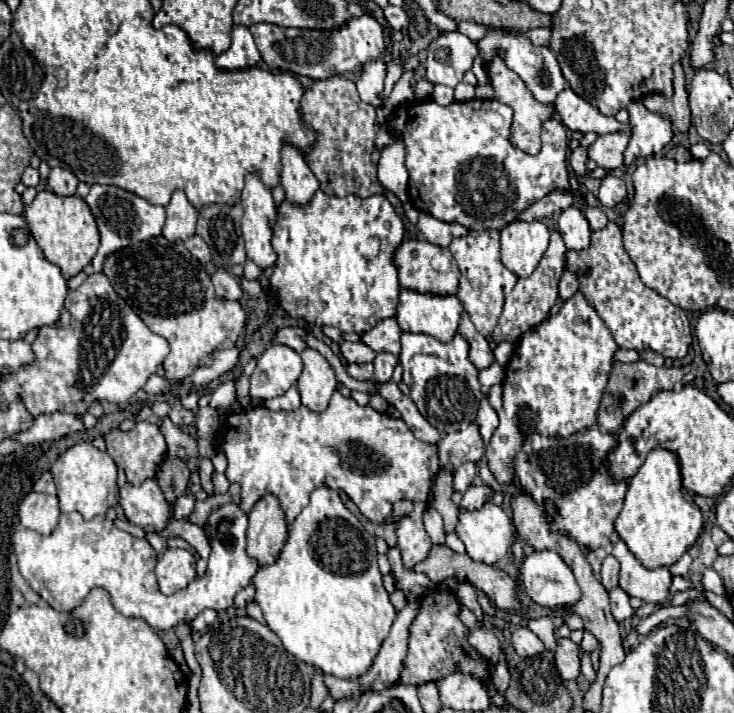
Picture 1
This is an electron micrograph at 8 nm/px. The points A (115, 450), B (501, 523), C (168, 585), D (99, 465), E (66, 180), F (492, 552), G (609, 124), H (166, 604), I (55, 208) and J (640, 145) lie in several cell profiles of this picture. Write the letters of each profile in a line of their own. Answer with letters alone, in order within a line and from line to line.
A
B F
C
D
E
G
H
I
J

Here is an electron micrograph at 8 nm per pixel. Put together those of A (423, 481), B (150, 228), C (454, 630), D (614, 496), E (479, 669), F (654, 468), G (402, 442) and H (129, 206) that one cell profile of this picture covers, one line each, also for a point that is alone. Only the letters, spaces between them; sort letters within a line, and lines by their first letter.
A G
B H
C E
D
F

